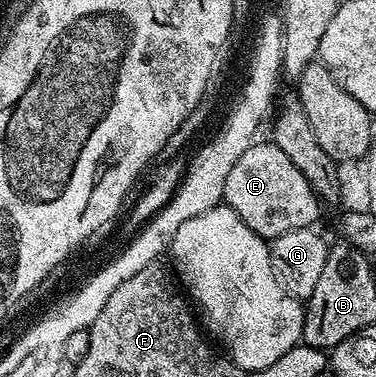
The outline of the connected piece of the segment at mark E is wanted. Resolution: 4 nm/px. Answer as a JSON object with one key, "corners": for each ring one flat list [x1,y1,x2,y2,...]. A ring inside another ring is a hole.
{"corners":[[255,141,248,149,244,149,244,154,236,165,232,165,232,173,228,173,228,181,224,181,224,193,222,194,225,206,230,207,256,233,264,240,280,237,280,233,288,233,292,229,304,229,314,227,318,219,318,205,320,198,314,191,312,185,304,177,300,169,288,158,282,149,278,148,273,141]]}

